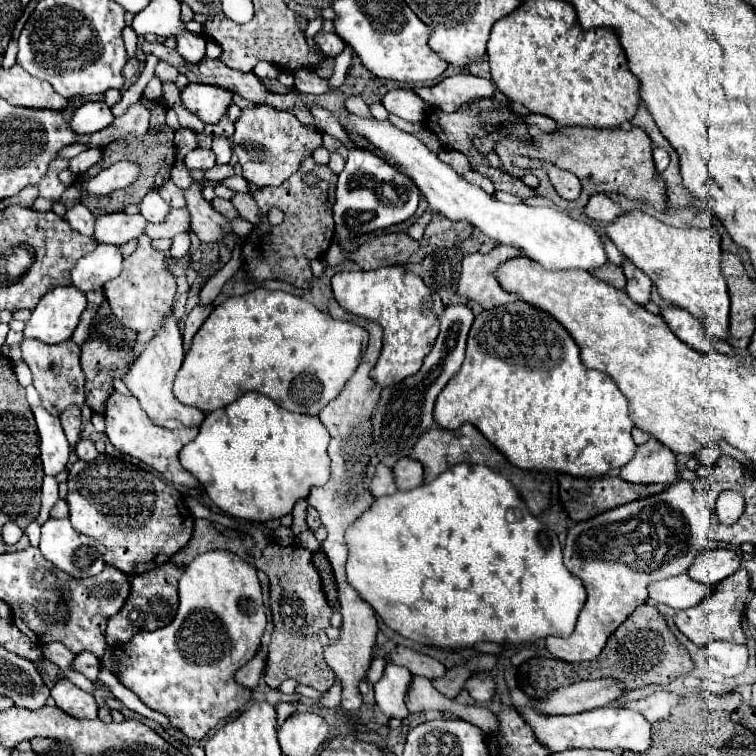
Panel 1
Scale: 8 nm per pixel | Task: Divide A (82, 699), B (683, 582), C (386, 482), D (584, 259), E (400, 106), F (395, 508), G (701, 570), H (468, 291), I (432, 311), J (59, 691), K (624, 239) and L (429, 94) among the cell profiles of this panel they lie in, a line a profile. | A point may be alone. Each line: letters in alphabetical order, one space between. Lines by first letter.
A J
B
C
D
E
F
G
H
I
K
L

